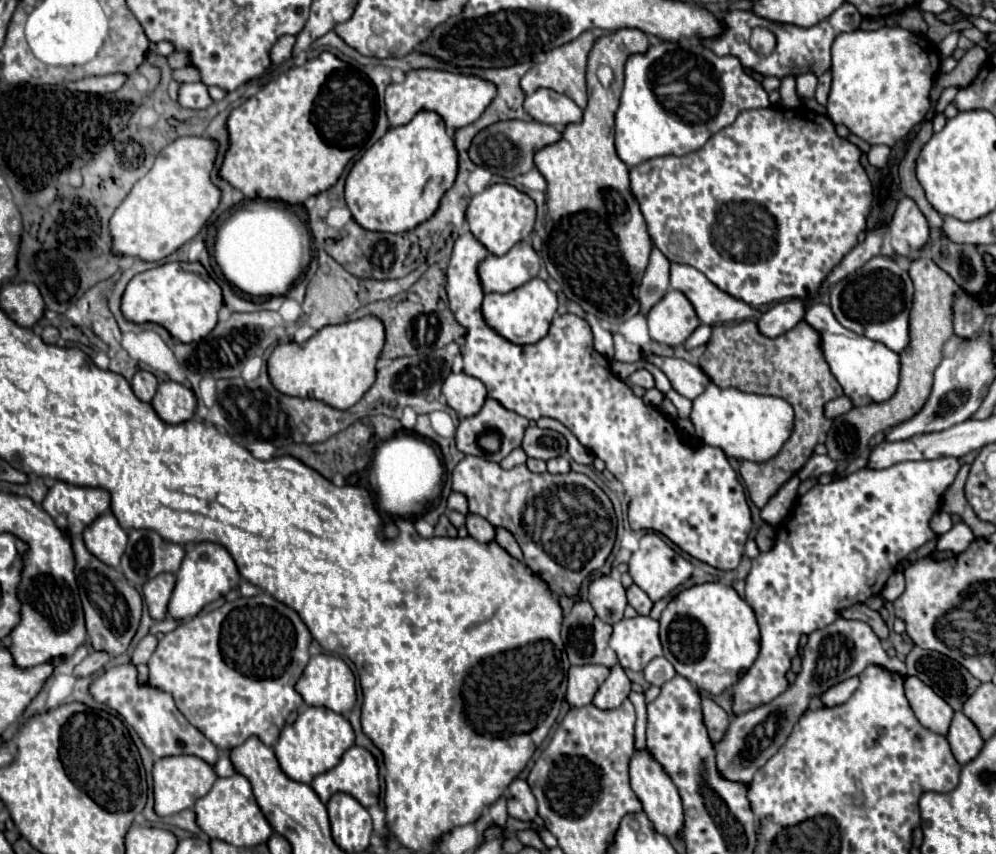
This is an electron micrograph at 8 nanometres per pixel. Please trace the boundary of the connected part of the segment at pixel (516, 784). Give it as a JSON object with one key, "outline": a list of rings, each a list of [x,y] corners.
{"outline":[[[515,779],[509,785],[509,799],[507,799],[507,811],[511,817],[521,821],[533,821],[537,817],[537,803],[535,797],[523,779]]]}

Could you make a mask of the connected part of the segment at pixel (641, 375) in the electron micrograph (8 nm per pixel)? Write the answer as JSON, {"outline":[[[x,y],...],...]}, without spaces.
{"outline":[[[637,369],[637,371],[633,371],[633,373],[629,375],[629,381],[631,381],[633,385],[645,387],[645,389],[651,389],[651,387],[655,385],[655,381],[653,381],[653,375],[651,375],[647,369]]]}

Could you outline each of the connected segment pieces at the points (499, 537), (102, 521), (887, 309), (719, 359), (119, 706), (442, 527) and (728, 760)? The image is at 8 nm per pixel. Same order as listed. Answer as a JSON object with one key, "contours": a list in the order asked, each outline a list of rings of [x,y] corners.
{"contours":[[[[495,527],[495,541],[497,541],[505,551],[509,551],[513,557],[523,559],[521,549],[519,549],[519,545],[517,545],[515,537],[513,537],[507,529],[503,529],[503,527]]],[[[107,511],[83,531],[83,541],[97,559],[109,567],[119,567],[119,559],[127,547],[127,531],[119,525],[115,515]]],[[[875,255],[869,259],[859,273],[841,279],[831,287],[831,311],[835,319],[849,331],[867,335],[887,343],[895,353],[901,353],[909,345],[909,313],[913,303],[913,283],[905,269],[895,259]]],[[[805,319],[779,337],[765,337],[755,321],[713,325],[713,335],[699,359],[699,367],[721,389],[733,387],[745,393],[781,397],[795,409],[793,435],[775,459],[769,459],[767,463],[741,461],[741,477],[747,483],[749,497],[761,509],[777,489],[805,465],[813,455],[815,445],[825,443],[831,421],[823,417],[823,405],[843,395],[837,379],[827,367],[821,349],[821,333]]],[[[125,663],[125,665],[117,665],[111,667],[107,671],[103,671],[89,687],[91,697],[97,703],[105,703],[107,707],[115,709],[139,735],[139,739],[143,741],[143,745],[157,757],[169,757],[169,755],[197,755],[203,761],[215,765],[217,757],[219,757],[219,749],[195,727],[191,727],[191,723],[187,723],[187,719],[181,715],[181,711],[175,707],[173,699],[169,693],[159,691],[157,687],[149,685],[149,683],[139,683],[137,677],[137,669],[133,663]]],[[[441,515],[437,525],[435,525],[435,535],[447,535],[447,537],[455,537],[457,529],[451,525],[451,521],[447,519],[447,515]]],[[[837,617],[831,625],[813,631],[803,649],[803,661],[799,673],[795,675],[795,681],[789,683],[789,687],[771,703],[759,705],[731,719],[727,739],[715,745],[717,767],[723,773],[723,777],[749,783],[755,771],[763,767],[763,763],[767,763],[767,759],[771,759],[787,741],[799,717],[809,709],[809,701],[813,697],[821,697],[829,687],[859,675],[869,665],[885,665],[889,671],[897,675],[907,675],[905,663],[887,657],[885,649],[881,647],[881,639],[865,621]]]]}

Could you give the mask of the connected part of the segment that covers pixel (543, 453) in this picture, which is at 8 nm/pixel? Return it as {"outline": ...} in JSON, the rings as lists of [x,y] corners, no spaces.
{"outline":[[[537,425],[527,427],[521,449],[527,453],[527,457],[535,459],[553,459],[567,453],[567,441],[561,433],[551,429],[541,429]]]}

